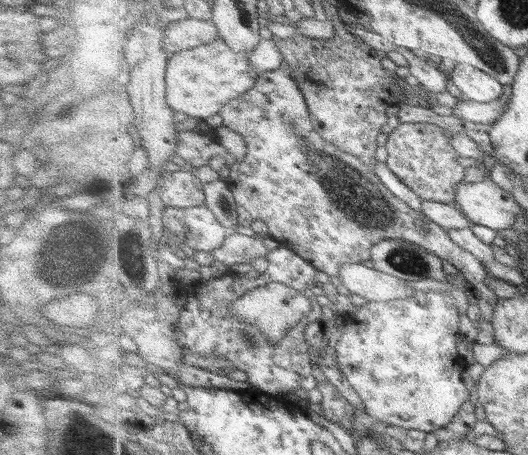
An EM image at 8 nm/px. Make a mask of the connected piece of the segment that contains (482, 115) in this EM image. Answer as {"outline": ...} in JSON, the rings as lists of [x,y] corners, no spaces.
{"outline":[[[500,98],[491,103],[479,103],[478,101],[464,100],[454,108],[454,115],[467,123],[495,124],[508,110],[510,100]]]}

